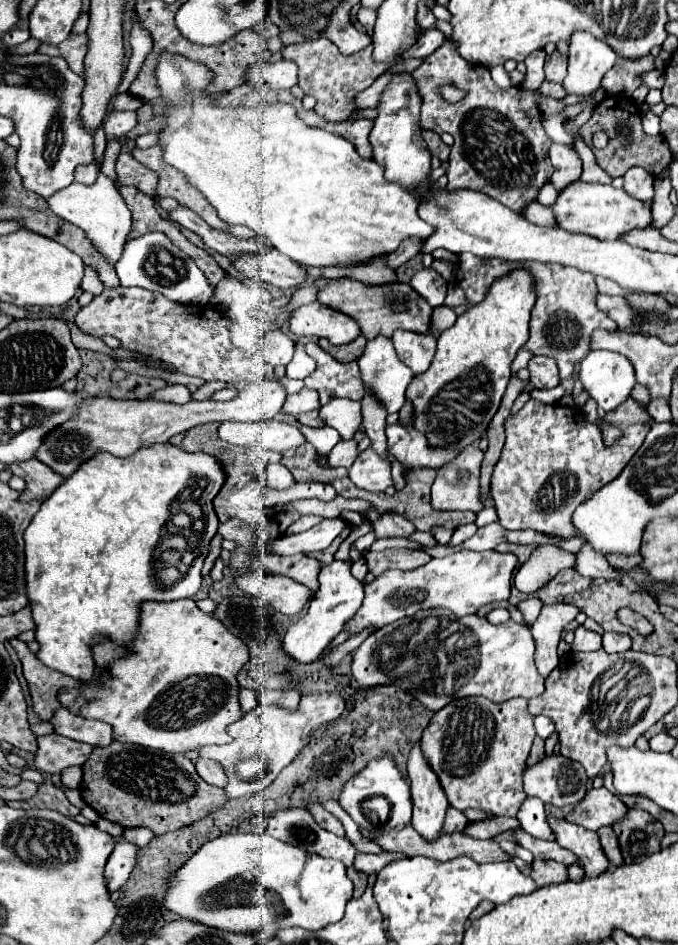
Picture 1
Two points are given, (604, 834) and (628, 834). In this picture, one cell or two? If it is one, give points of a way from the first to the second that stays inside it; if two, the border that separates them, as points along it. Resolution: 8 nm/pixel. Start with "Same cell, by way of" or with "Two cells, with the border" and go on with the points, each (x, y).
Two cells, with the border (613, 826), (613, 829), (615, 830), (615, 833), (617, 834), (619, 840), (620, 850), (624, 859), (624, 864)

